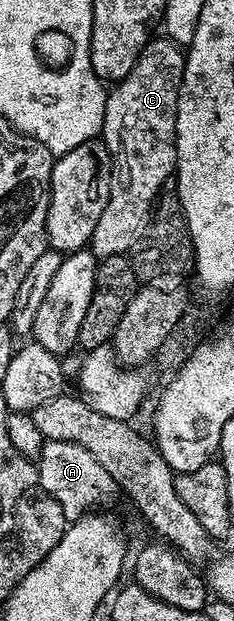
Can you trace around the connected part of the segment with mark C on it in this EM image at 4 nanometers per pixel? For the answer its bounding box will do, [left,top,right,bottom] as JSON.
[89,38,186,258]

